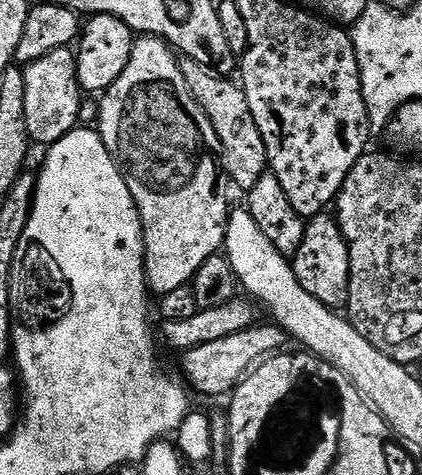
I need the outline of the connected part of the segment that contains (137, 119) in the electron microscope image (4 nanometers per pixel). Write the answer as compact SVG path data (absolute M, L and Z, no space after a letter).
M148 34L142 35L140 39L133 45L133 53L127 62L127 70L123 70L123 74L117 80L116 87L121 88L121 92L125 96L129 96L125 100L125 109L122 110L121 116L117 111L120 110L121 104L117 100L105 100L101 104L101 108L105 112L109 112L105 116L106 128L103 128L103 135L110 145L117 144L116 151L125 155L125 160L129 165L124 165L125 181L133 195L133 201L137 203L137 209L141 215L141 231L144 234L145 244L145 271L146 280L149 283L150 291L157 296L171 293L173 290L186 287L192 283L198 269L201 268L203 262L207 262L207 258L218 255L222 251L225 243L225 231L229 225L229 214L231 211L231 203L225 196L221 196L221 180L223 184L223 173L221 170L221 143L215 134L215 126L211 126L211 122L207 118L207 114L203 114L203 110L199 106L199 102L195 102L195 98L191 94L191 90L187 86L187 78L183 78L183 74L177 65L178 57L175 55L174 49L170 48L164 40Z

